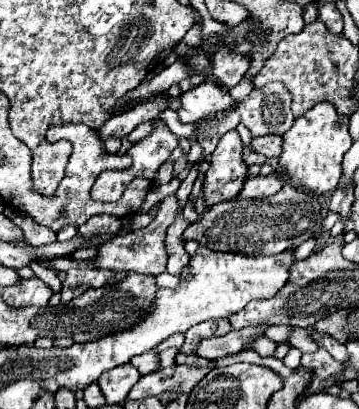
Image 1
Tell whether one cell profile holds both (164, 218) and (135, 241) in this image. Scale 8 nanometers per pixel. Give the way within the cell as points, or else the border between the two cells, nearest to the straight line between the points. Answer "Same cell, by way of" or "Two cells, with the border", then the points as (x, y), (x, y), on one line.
Same cell, by way of (148, 229)

